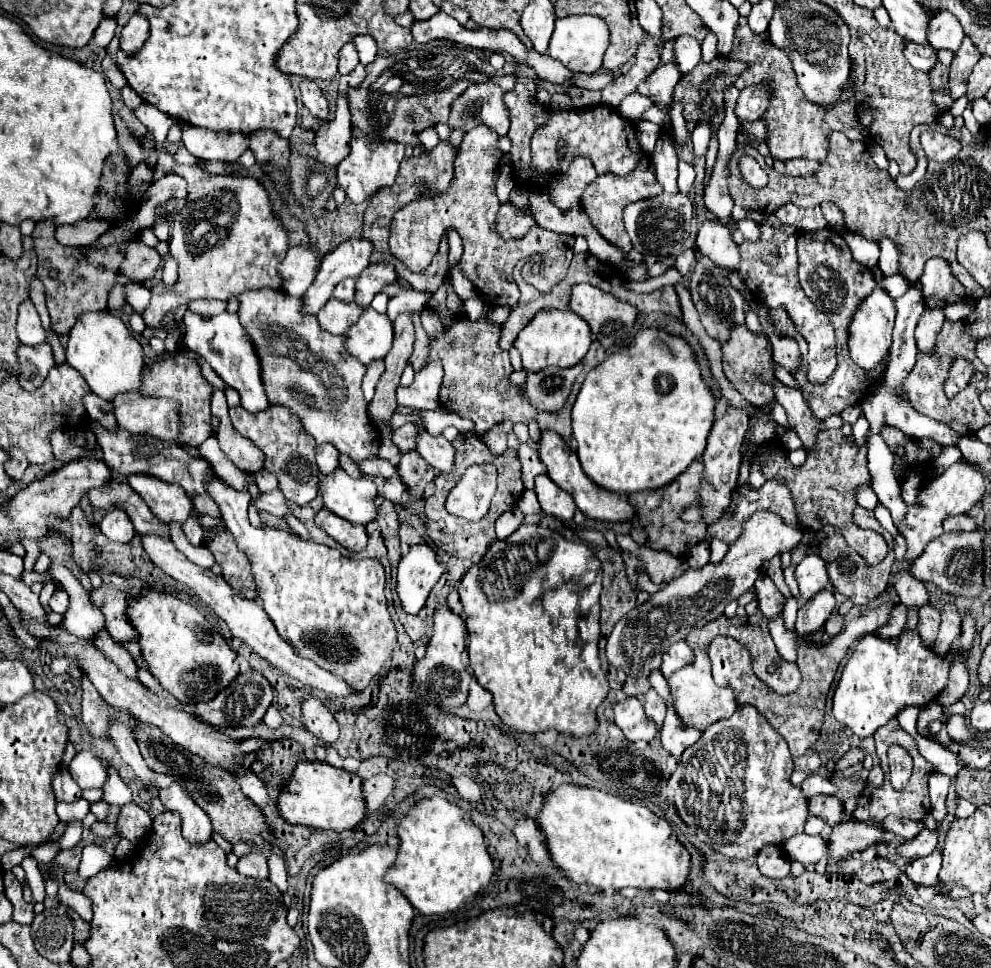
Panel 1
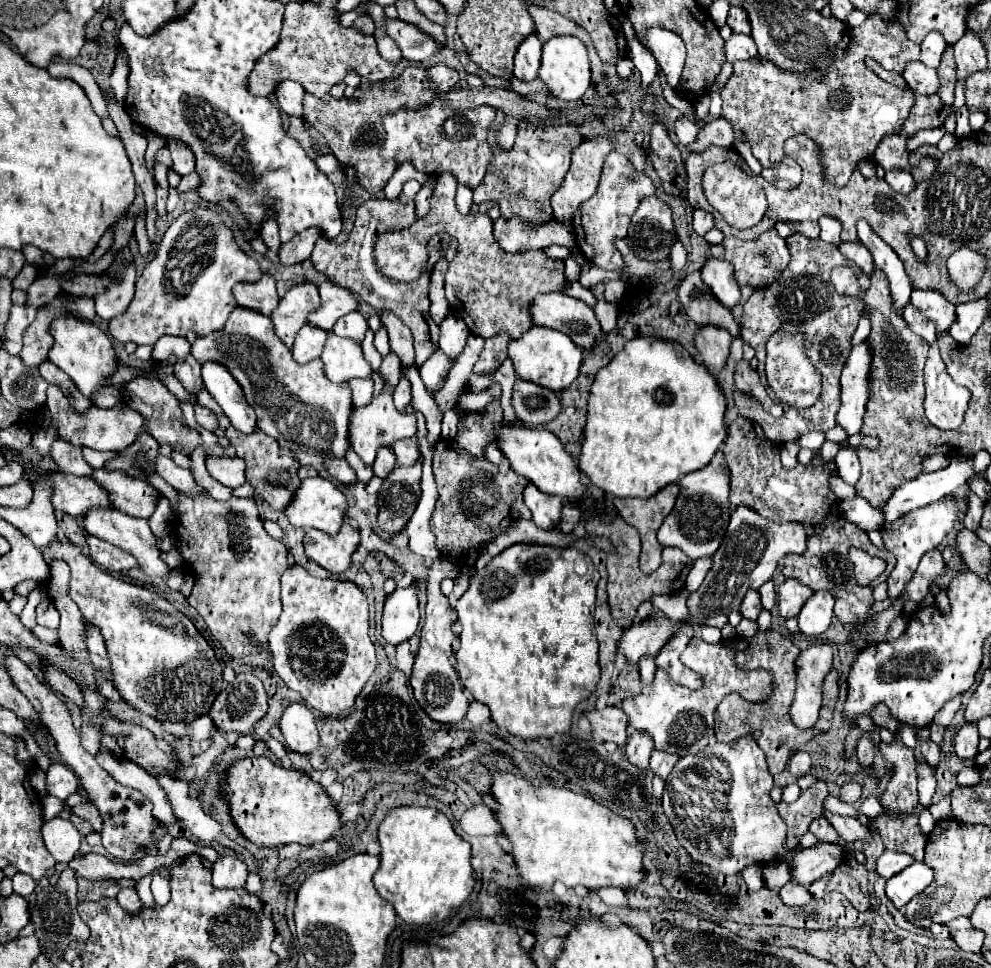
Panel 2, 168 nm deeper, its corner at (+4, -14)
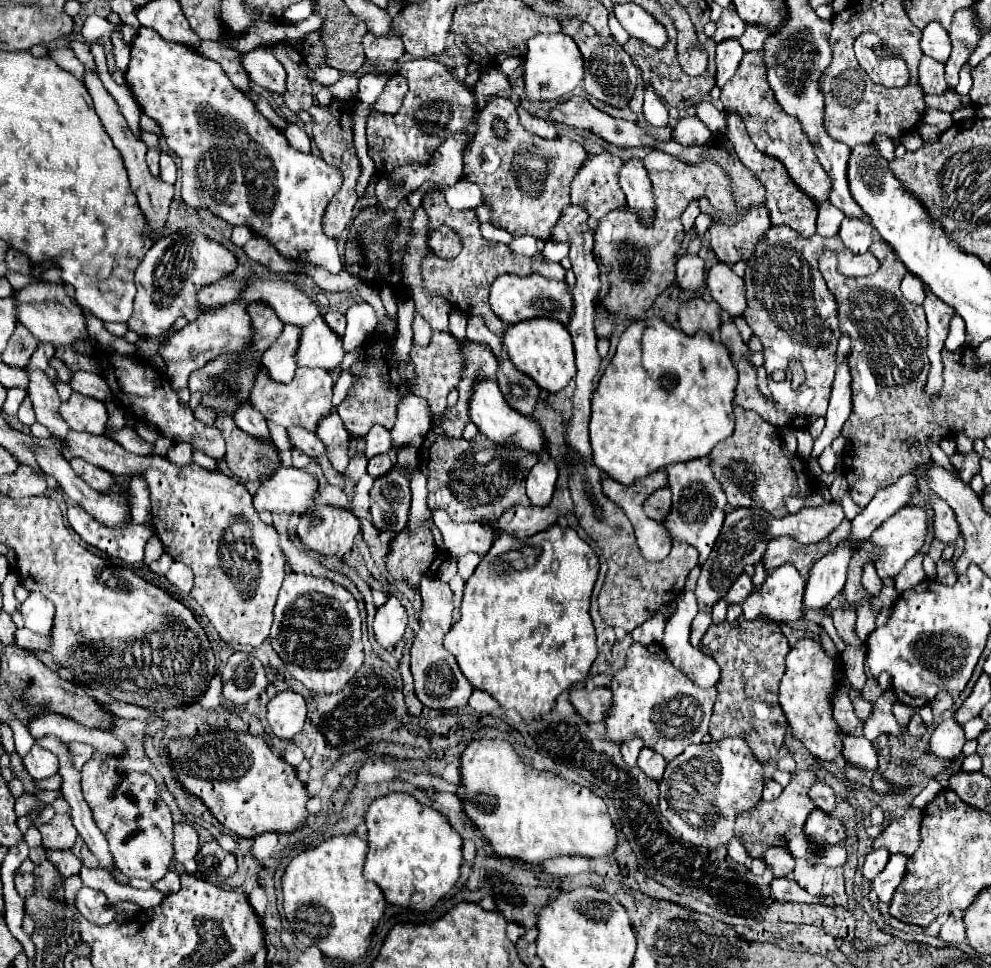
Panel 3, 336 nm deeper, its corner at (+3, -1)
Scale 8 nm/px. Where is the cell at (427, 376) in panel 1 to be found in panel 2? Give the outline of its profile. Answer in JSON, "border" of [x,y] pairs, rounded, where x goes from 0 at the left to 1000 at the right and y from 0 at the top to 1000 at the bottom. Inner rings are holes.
{"border":[[[440,362],[438,368],[434,368],[434,372],[430,372],[430,376],[426,376],[426,380],[424,380],[424,388],[426,388],[430,401],[432,403],[442,401],[442,397],[452,386],[452,382],[456,380],[456,376],[458,374],[446,362]]]}

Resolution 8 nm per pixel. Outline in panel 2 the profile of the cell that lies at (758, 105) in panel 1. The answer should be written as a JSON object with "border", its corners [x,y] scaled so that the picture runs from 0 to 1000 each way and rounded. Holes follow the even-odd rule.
{"border":[[[729,122],[725,124],[714,124],[712,130],[704,136],[702,147],[692,149],[694,157],[710,157],[718,151],[729,151],[729,153],[737,153],[741,145],[741,134],[737,134],[737,128]]]}

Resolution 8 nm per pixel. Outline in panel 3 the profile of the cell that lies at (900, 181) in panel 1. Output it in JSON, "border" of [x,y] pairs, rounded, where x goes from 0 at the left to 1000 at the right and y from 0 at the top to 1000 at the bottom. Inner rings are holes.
{"border":[[[889,137],[883,139],[883,146],[885,146],[887,158],[889,158],[895,166],[901,166],[901,164],[903,164],[903,148],[901,148],[895,139],[889,139]]]}

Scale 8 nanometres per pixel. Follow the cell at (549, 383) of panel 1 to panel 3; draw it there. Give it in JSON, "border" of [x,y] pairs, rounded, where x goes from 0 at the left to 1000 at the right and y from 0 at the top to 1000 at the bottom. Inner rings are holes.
{"border":[[[514,371],[504,377],[502,396],[512,416],[524,427],[536,429],[540,425],[540,416],[546,412],[546,402],[534,387],[528,387]]]}

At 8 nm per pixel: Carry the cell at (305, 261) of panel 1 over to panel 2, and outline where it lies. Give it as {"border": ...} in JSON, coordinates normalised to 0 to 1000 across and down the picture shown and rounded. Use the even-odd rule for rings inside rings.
{"border":[[[266,283],[260,291],[246,291],[238,293],[234,298],[234,304],[238,306],[238,314],[244,318],[252,318],[268,326],[281,316],[281,304],[279,304],[279,291],[272,283]]]}

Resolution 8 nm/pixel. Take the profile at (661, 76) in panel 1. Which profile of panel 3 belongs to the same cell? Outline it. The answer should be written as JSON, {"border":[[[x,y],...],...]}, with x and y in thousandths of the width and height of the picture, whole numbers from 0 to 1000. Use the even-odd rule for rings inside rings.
{"border":[[[667,154],[657,156],[649,164],[649,170],[655,177],[661,197],[659,235],[647,232],[637,218],[617,218],[604,228],[604,235],[600,239],[598,261],[606,280],[606,301],[602,307],[602,315],[615,321],[613,327],[610,323],[604,323],[600,332],[600,342],[604,350],[615,350],[623,334],[649,325],[659,315],[661,307],[679,292],[681,270],[687,261],[687,251],[691,247],[687,220],[697,206],[713,204],[726,220],[734,224],[744,224],[744,208],[742,199],[738,197],[738,181],[734,181],[730,173],[717,166],[705,166],[695,170]]]}

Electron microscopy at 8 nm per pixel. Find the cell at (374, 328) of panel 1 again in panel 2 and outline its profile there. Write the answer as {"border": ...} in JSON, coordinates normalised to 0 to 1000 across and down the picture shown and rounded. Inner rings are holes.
{"border":[[[331,345],[323,372],[327,374],[327,384],[335,395],[347,395],[355,390],[371,390],[375,380],[365,368],[365,355]]]}

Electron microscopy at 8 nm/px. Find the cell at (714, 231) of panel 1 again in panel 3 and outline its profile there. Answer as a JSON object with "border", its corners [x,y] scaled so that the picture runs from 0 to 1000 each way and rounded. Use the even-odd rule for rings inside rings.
{"border":[[[721,272],[713,282],[713,299],[717,307],[738,325],[744,327],[754,317],[752,313],[752,294],[734,272]]]}

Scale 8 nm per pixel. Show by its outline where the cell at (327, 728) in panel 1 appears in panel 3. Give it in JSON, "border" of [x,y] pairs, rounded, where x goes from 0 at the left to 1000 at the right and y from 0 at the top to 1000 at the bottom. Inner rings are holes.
{"border":[[[296,714],[280,716],[269,726],[269,745],[282,763],[294,765],[306,755],[306,749],[310,745],[308,722]]]}

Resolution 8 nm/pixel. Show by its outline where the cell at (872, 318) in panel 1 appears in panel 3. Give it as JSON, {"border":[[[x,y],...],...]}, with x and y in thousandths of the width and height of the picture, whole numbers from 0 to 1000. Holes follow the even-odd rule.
{"border":[[[853,369],[851,375],[845,377],[843,394],[841,394],[841,404],[837,412],[837,425],[832,429],[832,443],[826,454],[822,454],[822,462],[818,472],[826,472],[835,460],[849,447],[851,437],[857,433],[859,427],[859,381],[857,381],[857,371]]]}

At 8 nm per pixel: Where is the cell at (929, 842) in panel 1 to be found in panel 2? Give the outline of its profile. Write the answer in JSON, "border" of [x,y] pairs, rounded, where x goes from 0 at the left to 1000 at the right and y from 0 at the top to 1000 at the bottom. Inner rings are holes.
{"border":[[[892,878],[892,882],[884,890],[884,903],[896,909],[896,907],[900,907],[902,903],[906,903],[910,897],[914,897],[918,893],[920,893],[918,884],[910,882],[910,880],[904,882],[904,880],[894,880]]]}

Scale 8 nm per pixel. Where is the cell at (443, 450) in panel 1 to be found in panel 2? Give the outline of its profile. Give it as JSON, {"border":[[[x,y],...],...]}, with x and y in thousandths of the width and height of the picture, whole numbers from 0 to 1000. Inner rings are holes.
{"border":[[[410,452],[410,455],[400,455],[398,459],[392,461],[400,469],[400,479],[410,481],[418,479],[422,475],[422,465],[420,465],[420,452]]]}

